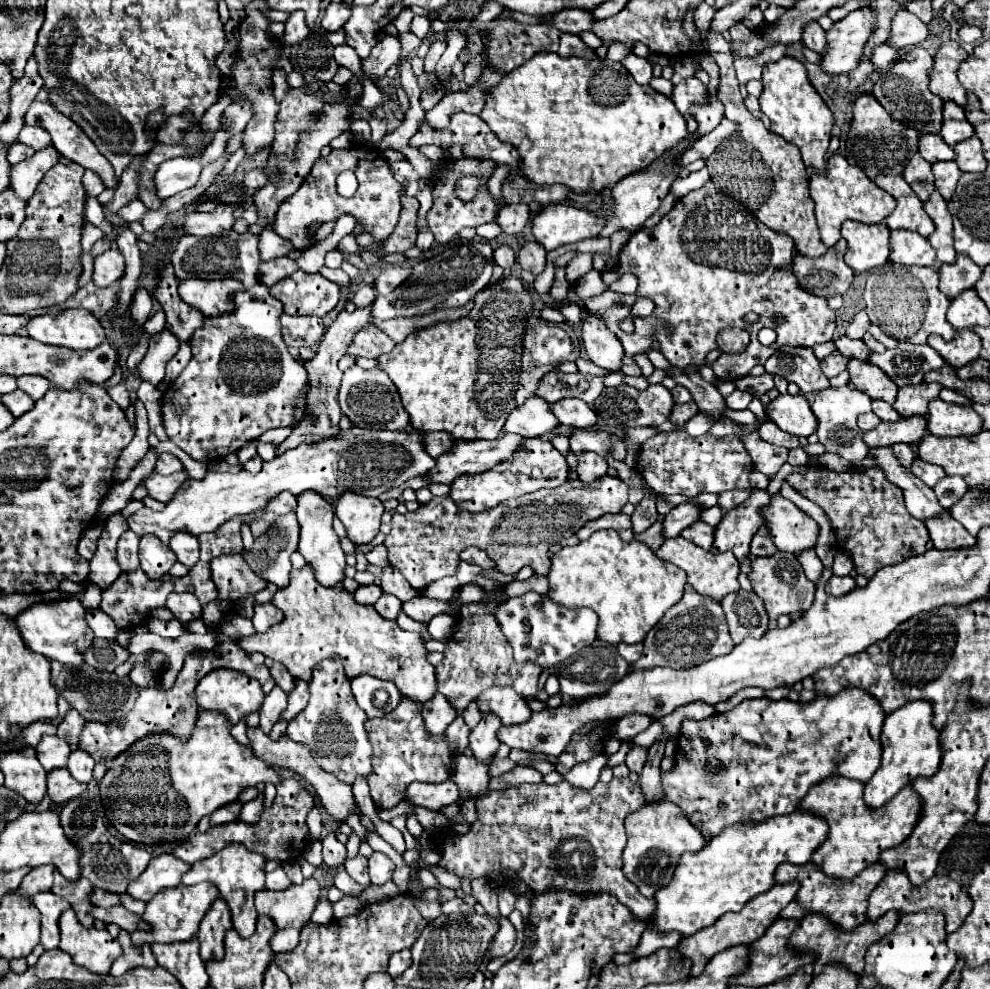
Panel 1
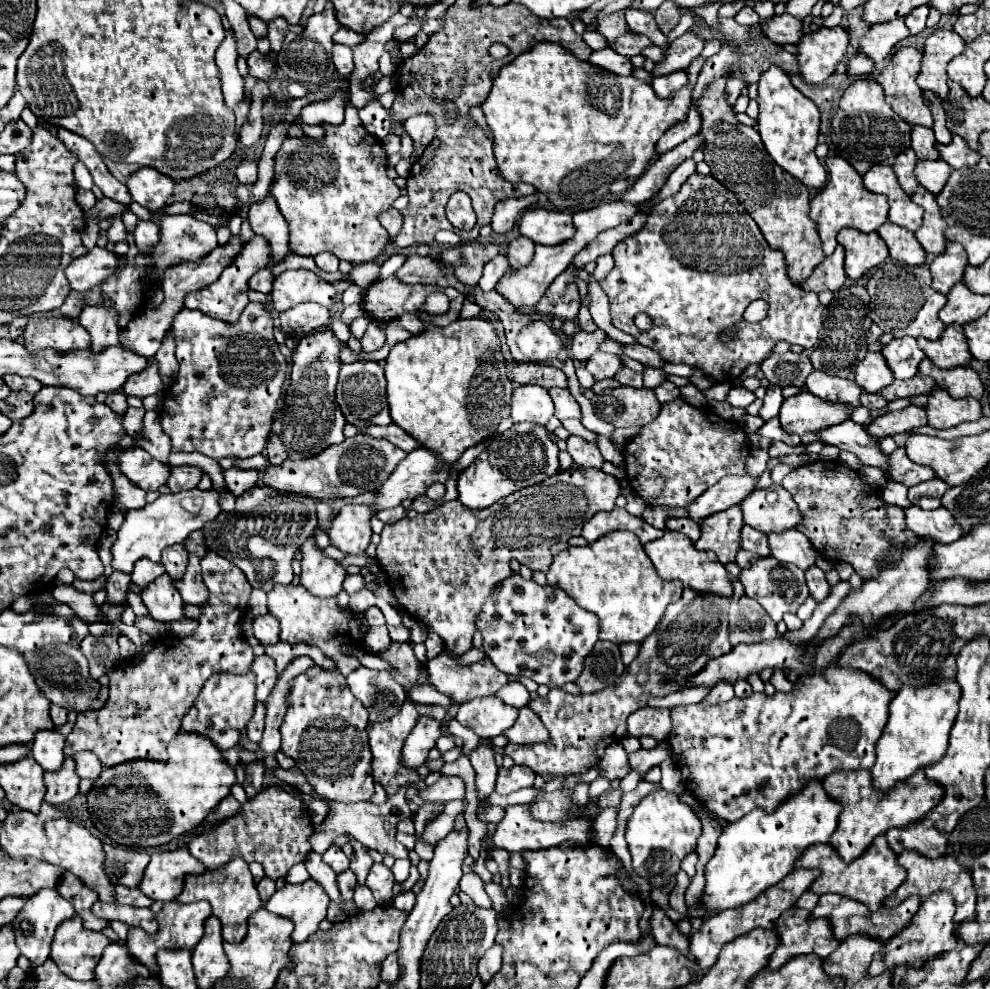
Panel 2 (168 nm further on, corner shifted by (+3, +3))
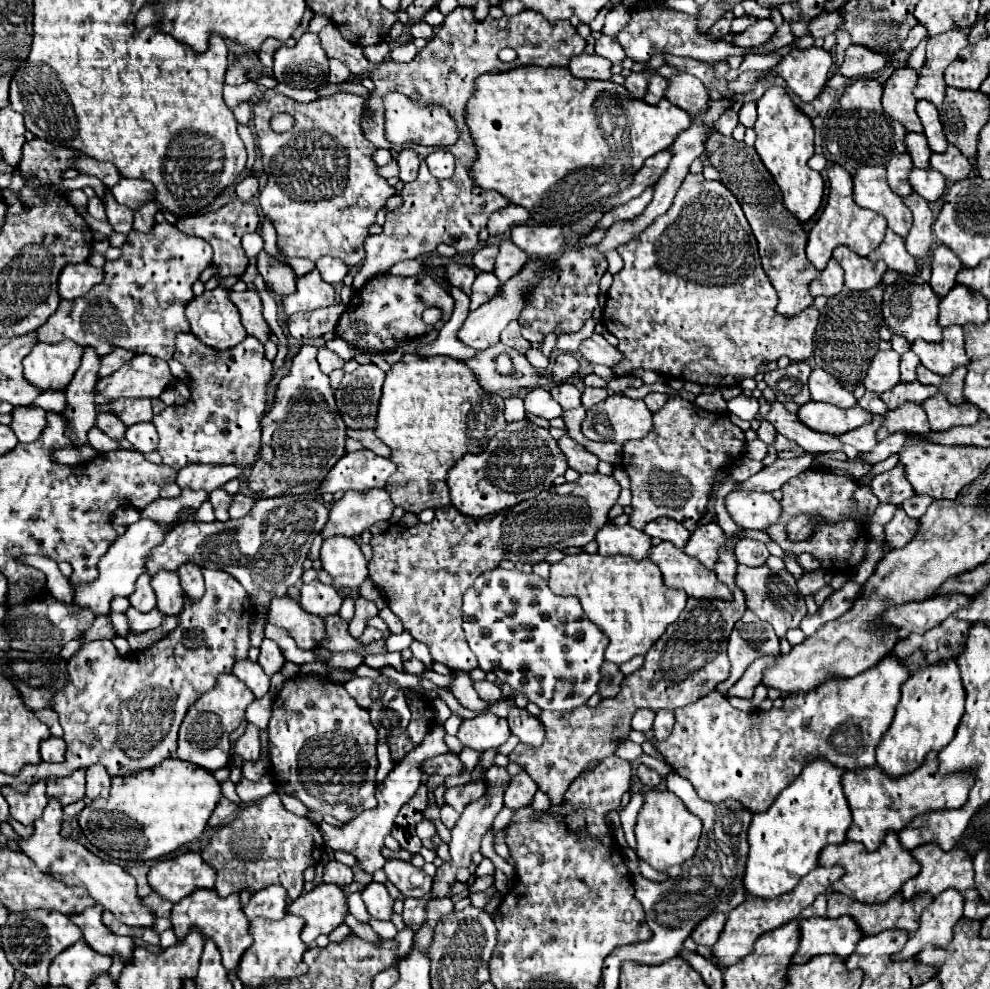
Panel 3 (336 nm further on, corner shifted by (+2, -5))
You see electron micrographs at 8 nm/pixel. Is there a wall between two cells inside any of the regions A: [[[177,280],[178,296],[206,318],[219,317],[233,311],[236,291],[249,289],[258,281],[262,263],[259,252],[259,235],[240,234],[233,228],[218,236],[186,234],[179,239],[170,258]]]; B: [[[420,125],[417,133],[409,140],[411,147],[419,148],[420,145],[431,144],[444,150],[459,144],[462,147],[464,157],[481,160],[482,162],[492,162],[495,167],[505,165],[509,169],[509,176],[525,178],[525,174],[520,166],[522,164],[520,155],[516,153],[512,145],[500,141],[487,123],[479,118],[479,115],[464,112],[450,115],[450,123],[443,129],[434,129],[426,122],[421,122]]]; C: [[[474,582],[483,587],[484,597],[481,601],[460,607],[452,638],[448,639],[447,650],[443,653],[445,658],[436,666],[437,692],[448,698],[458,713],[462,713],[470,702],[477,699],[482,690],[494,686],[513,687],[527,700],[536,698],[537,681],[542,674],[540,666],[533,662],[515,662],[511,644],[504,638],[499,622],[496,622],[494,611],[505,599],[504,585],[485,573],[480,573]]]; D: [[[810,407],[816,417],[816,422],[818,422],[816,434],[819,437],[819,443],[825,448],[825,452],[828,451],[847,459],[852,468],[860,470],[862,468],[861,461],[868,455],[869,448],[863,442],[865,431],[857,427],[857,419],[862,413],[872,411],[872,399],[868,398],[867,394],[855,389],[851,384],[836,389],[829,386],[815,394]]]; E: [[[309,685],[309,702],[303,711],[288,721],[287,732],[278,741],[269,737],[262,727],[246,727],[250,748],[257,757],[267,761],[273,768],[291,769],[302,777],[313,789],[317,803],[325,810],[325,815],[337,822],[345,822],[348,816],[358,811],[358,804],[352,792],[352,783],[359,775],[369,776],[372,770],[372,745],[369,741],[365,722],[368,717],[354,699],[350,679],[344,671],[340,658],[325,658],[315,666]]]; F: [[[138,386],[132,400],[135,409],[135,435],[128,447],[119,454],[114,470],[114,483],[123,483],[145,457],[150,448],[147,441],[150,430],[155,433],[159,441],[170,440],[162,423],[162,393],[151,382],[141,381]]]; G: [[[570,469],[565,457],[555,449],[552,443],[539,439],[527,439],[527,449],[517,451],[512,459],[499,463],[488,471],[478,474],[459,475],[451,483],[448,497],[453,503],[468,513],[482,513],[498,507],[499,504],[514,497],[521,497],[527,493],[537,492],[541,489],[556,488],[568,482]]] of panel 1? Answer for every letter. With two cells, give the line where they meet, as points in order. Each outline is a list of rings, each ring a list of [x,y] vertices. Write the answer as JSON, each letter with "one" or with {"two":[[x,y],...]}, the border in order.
{"A":{"two":[[177,281],[188,277],[229,278],[236,279],[244,288]]},"B":"one","C":"one","D":"one","E":{"two":[[285,734],[293,740],[301,742],[321,767],[351,785]]},"F":{"two":[[134,397],[137,397],[145,407],[149,430]]},"G":"one"}

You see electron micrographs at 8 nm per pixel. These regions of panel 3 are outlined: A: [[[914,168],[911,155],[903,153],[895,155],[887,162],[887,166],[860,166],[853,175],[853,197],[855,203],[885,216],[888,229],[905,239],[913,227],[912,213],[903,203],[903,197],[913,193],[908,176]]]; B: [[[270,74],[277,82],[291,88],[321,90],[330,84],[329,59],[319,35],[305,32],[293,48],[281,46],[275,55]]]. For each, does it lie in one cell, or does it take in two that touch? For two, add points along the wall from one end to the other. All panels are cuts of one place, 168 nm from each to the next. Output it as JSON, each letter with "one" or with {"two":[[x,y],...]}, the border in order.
{"A":{"two":[[886,167],[888,185],[902,197]]},"B":"one"}

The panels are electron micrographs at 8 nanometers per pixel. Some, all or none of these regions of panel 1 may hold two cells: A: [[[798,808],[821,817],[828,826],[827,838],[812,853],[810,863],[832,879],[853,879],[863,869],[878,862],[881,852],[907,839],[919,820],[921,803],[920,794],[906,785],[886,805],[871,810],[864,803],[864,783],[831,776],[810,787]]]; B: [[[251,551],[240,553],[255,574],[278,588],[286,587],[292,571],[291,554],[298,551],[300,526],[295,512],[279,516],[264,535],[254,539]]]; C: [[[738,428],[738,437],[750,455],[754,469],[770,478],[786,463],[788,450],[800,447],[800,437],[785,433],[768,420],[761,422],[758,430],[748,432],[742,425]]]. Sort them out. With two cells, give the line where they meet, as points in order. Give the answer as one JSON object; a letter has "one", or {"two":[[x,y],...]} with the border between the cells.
{"A":"one","B":"one","C":{"two":[[758,430],[758,434],[764,440],[782,445],[787,450]]}}

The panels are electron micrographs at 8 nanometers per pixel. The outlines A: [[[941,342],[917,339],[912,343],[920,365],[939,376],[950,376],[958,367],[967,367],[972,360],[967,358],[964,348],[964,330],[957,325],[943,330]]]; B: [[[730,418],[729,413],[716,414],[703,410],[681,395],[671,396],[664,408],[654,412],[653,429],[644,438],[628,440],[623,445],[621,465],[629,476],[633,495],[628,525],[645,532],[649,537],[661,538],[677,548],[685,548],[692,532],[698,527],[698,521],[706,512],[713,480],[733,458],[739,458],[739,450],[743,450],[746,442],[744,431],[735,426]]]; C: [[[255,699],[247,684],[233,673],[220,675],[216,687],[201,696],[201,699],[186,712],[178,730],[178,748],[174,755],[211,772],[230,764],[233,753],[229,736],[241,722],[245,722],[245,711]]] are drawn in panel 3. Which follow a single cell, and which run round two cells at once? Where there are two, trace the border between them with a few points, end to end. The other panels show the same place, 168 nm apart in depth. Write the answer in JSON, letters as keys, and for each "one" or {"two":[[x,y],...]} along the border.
{"A":"one","B":{"two":[[643,530],[652,519],[665,516],[676,519],[691,533]]},"C":"one"}

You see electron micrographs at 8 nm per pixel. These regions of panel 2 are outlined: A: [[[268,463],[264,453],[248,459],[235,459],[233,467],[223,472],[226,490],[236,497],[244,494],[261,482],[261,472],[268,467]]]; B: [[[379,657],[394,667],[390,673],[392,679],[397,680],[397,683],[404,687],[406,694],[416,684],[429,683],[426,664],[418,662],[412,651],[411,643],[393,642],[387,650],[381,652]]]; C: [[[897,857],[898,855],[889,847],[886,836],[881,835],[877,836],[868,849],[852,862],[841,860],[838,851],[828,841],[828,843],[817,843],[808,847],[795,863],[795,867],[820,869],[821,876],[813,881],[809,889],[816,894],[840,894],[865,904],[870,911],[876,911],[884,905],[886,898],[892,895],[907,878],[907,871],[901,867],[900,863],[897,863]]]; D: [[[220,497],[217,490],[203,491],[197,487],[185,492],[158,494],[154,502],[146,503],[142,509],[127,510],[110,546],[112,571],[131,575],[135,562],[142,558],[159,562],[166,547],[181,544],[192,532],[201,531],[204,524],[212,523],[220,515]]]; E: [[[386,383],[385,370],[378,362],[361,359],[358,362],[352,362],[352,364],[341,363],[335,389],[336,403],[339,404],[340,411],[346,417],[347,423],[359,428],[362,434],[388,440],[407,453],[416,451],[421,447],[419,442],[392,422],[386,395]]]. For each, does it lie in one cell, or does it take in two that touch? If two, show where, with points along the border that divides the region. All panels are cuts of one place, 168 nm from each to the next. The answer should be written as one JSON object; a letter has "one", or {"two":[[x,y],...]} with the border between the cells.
{"A":{"two":[[233,467],[256,469],[260,473]]},"B":"one","C":"one","D":"one","E":{"two":[[392,423],[385,425],[372,424],[360,431]]}}

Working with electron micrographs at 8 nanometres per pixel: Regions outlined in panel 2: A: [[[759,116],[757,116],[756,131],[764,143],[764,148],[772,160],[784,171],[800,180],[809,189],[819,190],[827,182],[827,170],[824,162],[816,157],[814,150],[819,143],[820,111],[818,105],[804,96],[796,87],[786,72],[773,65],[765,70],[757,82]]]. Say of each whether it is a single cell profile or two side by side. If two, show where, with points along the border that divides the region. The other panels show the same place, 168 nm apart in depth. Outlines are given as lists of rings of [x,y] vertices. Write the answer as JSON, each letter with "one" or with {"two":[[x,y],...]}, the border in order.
{"A":"one"}

